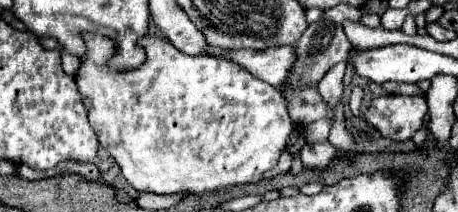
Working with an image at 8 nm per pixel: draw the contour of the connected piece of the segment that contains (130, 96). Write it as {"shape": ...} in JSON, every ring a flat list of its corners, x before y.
{"shape":[[98,34,88,36,88,52,76,74,78,92,82,94,100,146,116,160,124,178,138,192,214,192,228,186,258,182,266,170,276,166,296,126,282,94,274,86,246,74,246,70,238,70,238,66,222,58,182,54,160,36,148,34,138,44,146,50,146,62,130,72,110,72,106,62,114,56,114,42]]}

